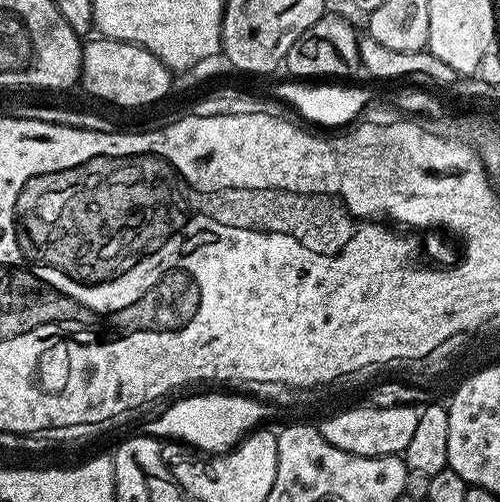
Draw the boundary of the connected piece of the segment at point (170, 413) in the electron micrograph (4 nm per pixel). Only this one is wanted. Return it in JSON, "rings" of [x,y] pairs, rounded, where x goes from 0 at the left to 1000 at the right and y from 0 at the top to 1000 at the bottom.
{"rings":[[[432,779],[424,787],[396,787],[352,801],[314,837],[308,835],[296,841],[284,855],[294,867],[358,878],[412,902],[444,902],[468,890],[480,875],[498,865],[508,853],[514,853],[522,845],[518,843],[520,839],[540,829],[544,819],[538,811],[542,809],[528,799],[500,793],[452,791],[446,779]]]}

